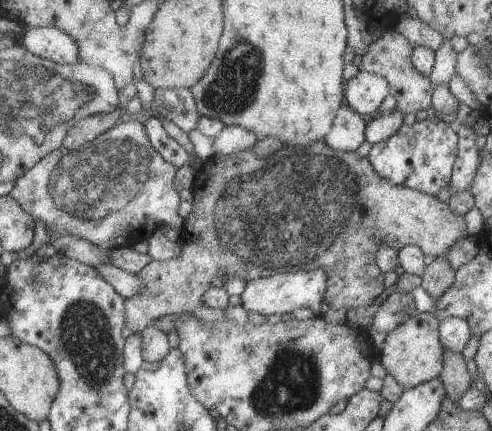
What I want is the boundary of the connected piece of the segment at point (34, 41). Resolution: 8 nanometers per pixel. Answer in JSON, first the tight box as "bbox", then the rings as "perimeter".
{"bbox":[17,27,79,64],"perimeter":[[[53,27],[27,28],[17,42],[30,53],[57,64],[73,64],[79,61],[74,40]]]}

